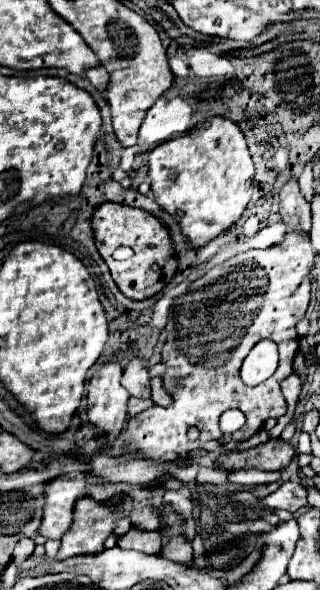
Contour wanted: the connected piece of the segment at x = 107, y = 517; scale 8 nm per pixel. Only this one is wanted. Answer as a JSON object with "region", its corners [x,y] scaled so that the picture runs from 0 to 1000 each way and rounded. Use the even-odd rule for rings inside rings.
{"region":[[[259,841],[234,851],[228,864],[228,888],[191,912],[191,929],[178,946],[203,949],[247,939],[303,939],[322,932],[322,919],[366,881],[384,871],[378,851],[309,854],[284,841]]]}

